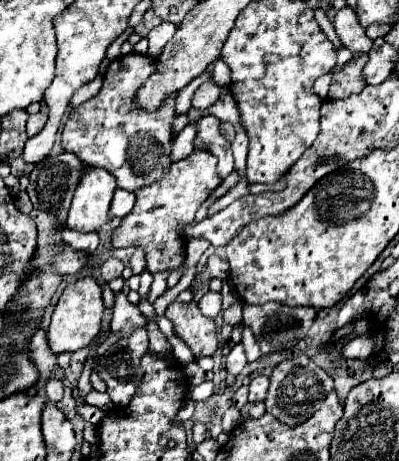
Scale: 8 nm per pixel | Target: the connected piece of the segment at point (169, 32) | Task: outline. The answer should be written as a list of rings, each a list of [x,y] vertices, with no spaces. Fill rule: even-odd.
[[[161,23],[161,25],[153,27],[149,31],[149,35],[147,35],[147,41],[149,41],[147,55],[149,57],[157,57],[163,51],[163,47],[167,45],[167,41],[175,35],[175,31],[177,31],[177,27],[173,23]]]

